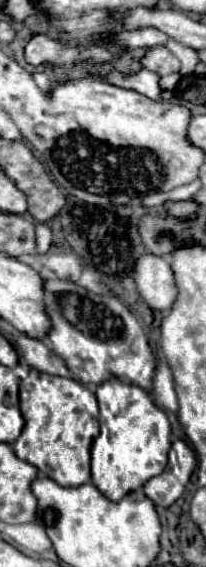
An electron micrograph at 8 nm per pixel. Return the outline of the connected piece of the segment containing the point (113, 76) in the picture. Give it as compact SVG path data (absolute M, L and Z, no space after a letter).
M112 69L106 77L104 77L106 83L110 85L118 85L118 87L124 87L124 89L132 89L132 91L138 91L150 99L160 99L160 87L158 87L158 75L148 71L148 69L140 69L136 73L122 73L122 71L116 71Z

